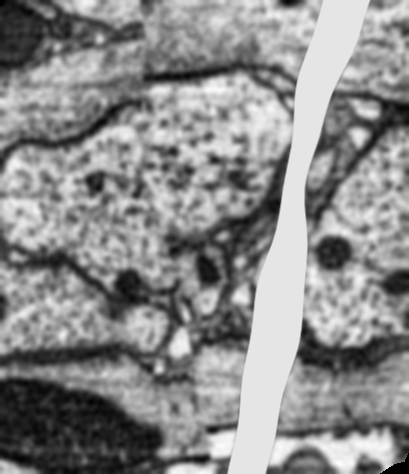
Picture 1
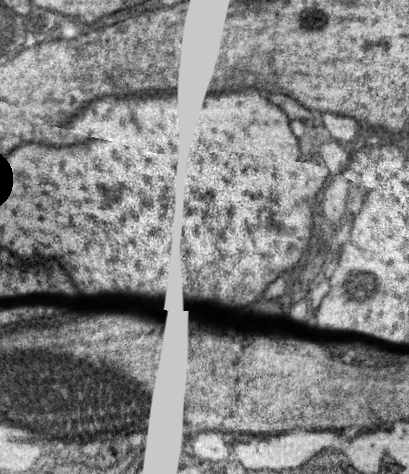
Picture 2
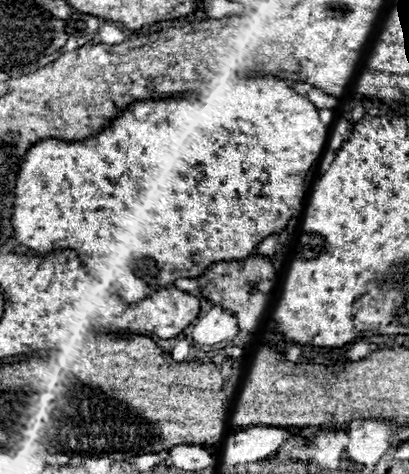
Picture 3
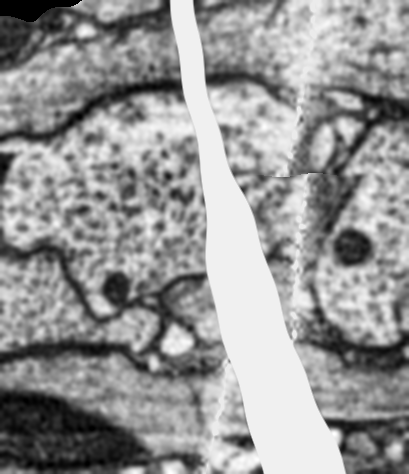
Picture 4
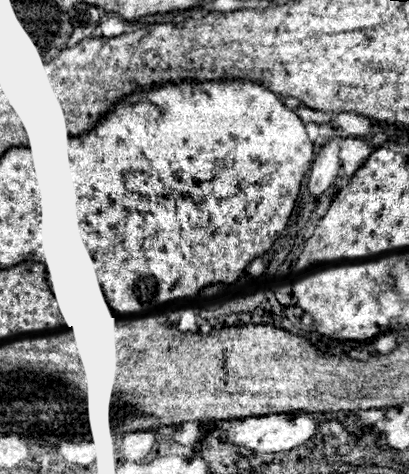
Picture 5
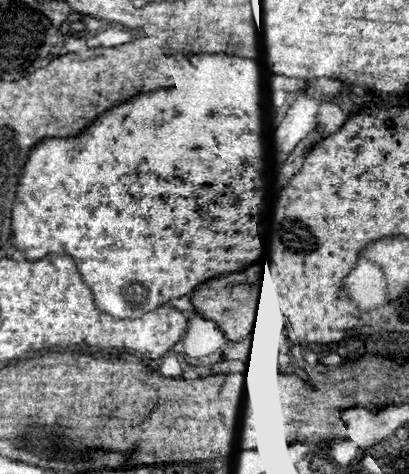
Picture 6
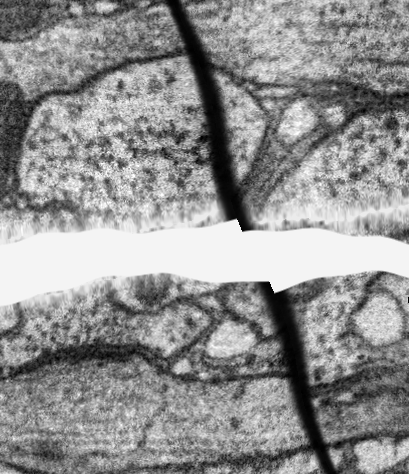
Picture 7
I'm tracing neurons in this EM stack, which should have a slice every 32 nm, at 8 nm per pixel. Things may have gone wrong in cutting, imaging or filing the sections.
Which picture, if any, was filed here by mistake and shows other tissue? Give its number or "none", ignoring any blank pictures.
none

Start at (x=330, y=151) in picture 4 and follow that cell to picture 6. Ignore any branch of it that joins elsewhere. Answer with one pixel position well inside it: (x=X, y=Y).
(x=300, y=117)

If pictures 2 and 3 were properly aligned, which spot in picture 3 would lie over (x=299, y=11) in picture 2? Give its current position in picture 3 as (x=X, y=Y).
(x=322, y=3)

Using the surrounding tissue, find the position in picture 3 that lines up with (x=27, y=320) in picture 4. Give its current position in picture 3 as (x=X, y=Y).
(x=41, y=319)

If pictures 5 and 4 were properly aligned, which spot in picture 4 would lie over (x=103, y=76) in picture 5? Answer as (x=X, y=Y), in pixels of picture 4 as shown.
(x=75, y=77)

